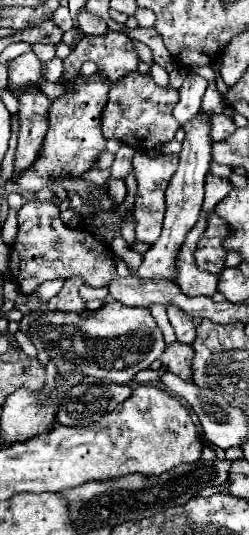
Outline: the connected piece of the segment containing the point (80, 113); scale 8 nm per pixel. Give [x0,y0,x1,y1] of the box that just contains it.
[16,72,112,218]

